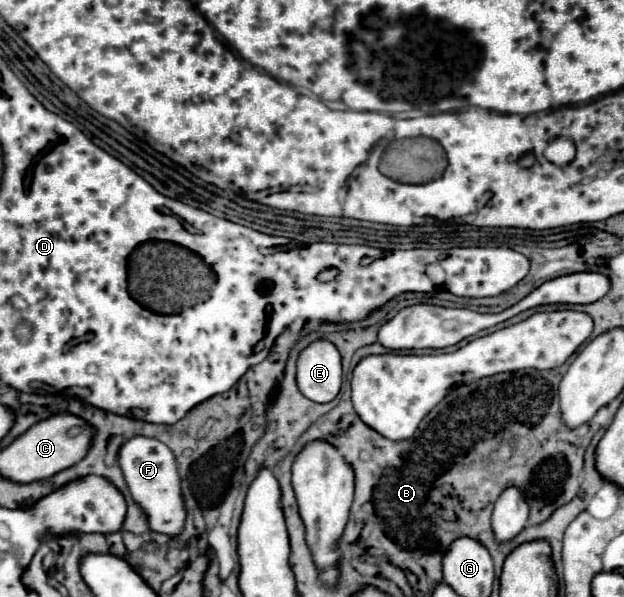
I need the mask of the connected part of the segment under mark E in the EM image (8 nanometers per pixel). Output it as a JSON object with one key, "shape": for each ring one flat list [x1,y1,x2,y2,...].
{"shape":[[327,339,309,343,297,359,297,387,317,403,327,403,341,389,341,357,337,347]]}

